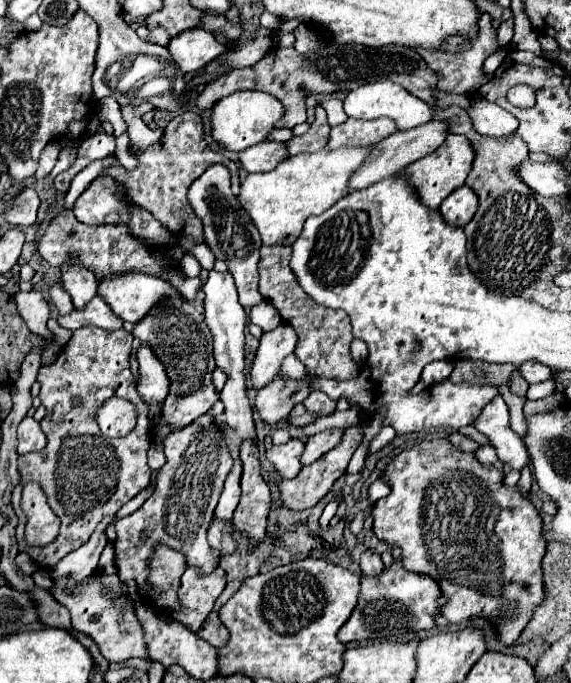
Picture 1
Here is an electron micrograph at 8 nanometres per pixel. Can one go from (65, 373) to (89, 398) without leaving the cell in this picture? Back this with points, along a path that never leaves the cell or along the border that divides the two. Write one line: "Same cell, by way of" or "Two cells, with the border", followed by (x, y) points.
Same cell, by way of (82, 385)

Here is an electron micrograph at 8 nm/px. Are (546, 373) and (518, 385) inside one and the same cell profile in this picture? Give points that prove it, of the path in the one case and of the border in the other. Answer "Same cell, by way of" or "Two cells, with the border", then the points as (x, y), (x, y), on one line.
Two cells, with the border (516, 369), (522, 375), (522, 378), (526, 379), (526, 382), (528, 382), (529, 385)

